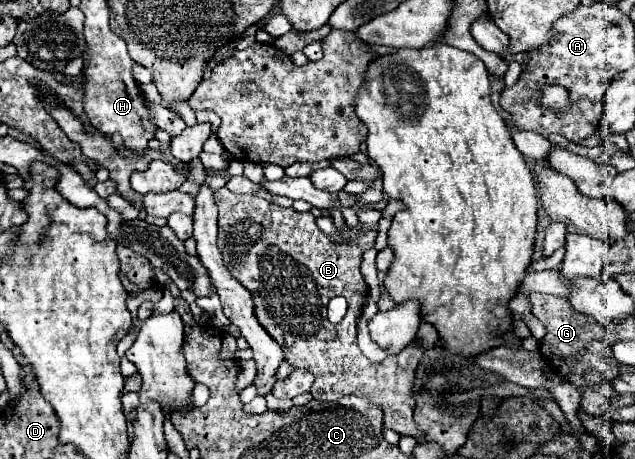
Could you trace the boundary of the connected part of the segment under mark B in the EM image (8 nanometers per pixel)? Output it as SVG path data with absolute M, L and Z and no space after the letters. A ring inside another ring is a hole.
M220 187L214 193L214 197L218 205L218 227L220 227L218 249L224 257L224 263L228 265L230 273L252 293L256 319L270 333L270 337L274 337L282 345L284 359L292 367L304 367L314 373L316 379L310 389L312 397L318 401L336 401L350 393L370 395L384 411L384 427L420 441L424 433L412 419L414 369L424 353L420 339L408 343L400 353L388 355L382 363L372 363L370 359L366 359L356 341L356 321L362 313L362 307L366 305L368 295L366 293L368 287L360 273L360 263L362 253L374 245L376 231L362 227L352 229L352 237L346 237L352 239L352 245L336 245L318 229L316 217L312 213L298 213L292 207L284 209L258 195L240 195L228 191L226 187ZM336 295L344 295L348 299L348 313L340 323L334 325L328 321L328 315L324 317L324 311L328 307L328 301Z

